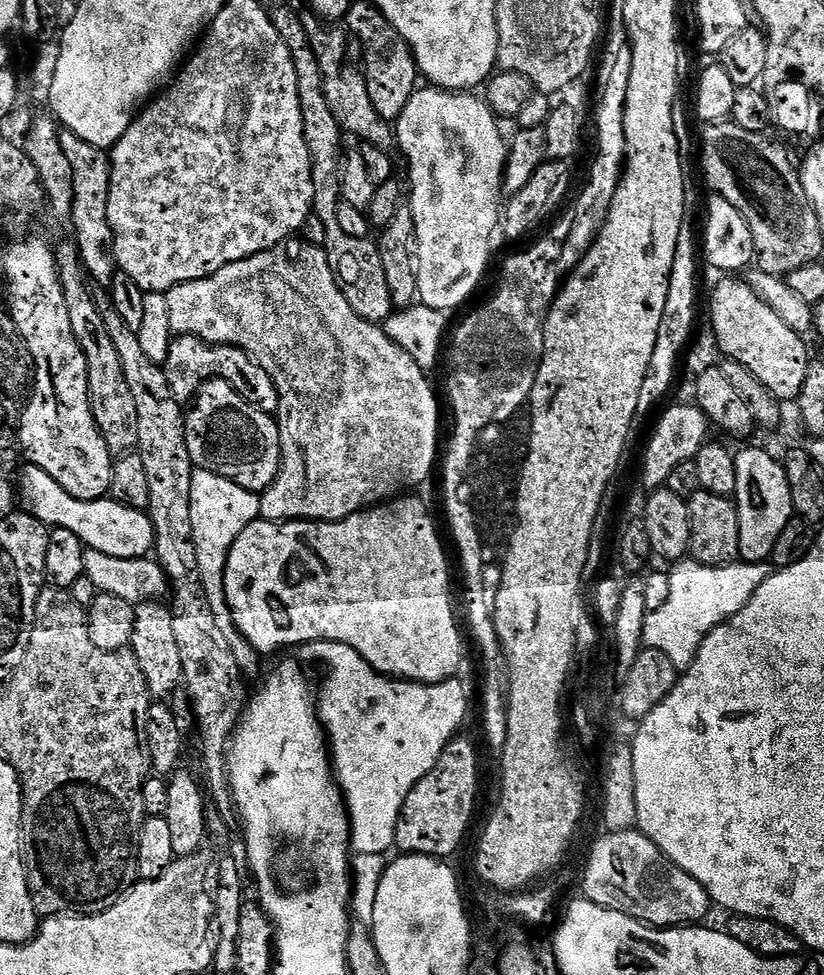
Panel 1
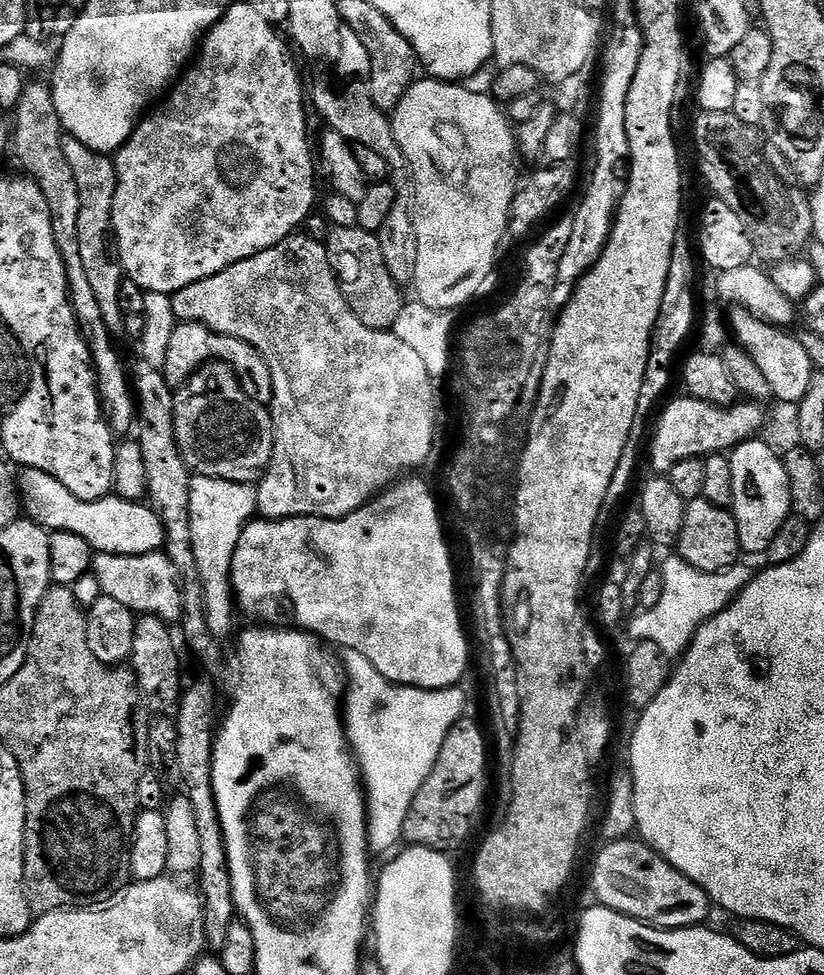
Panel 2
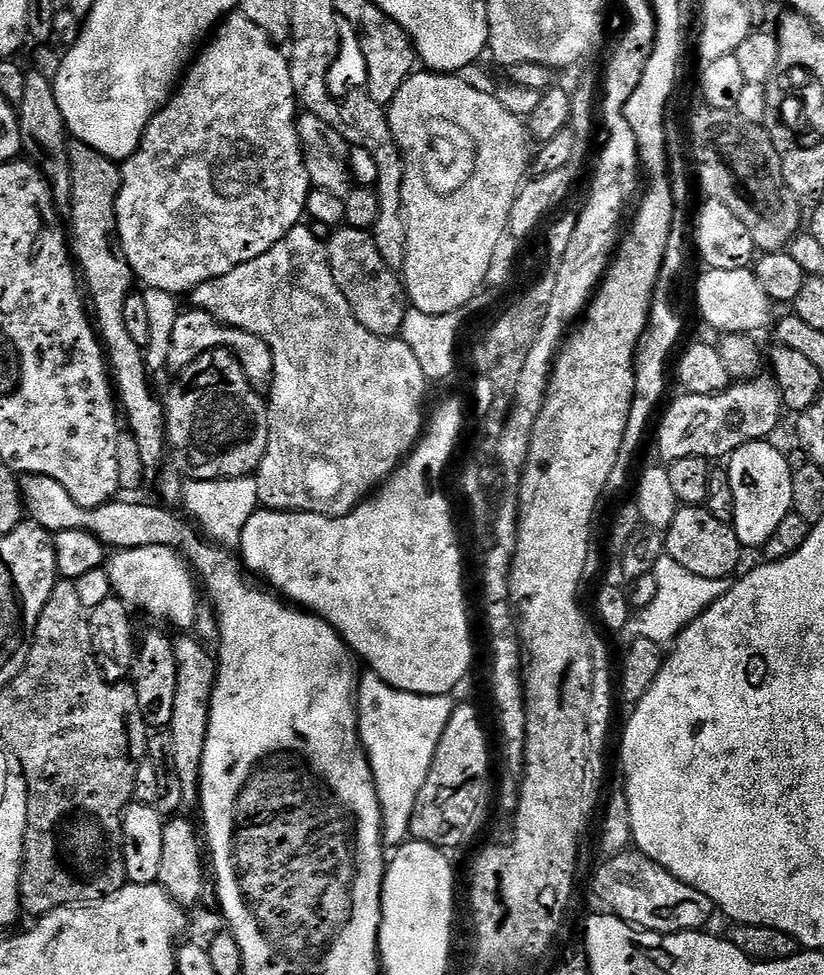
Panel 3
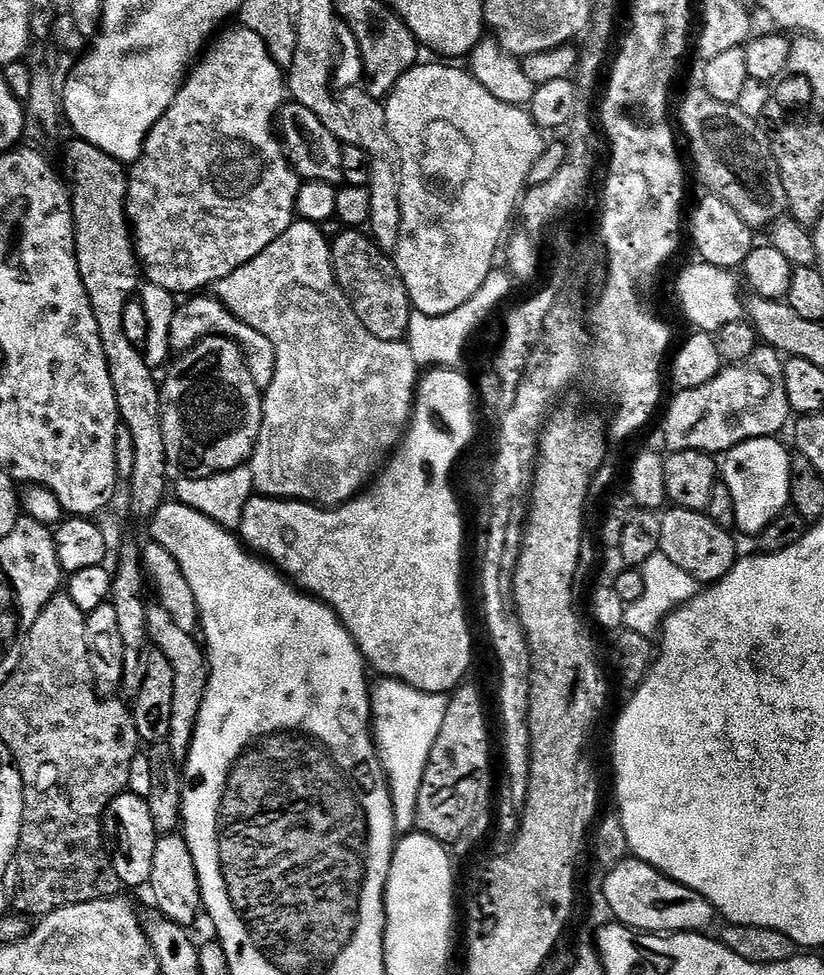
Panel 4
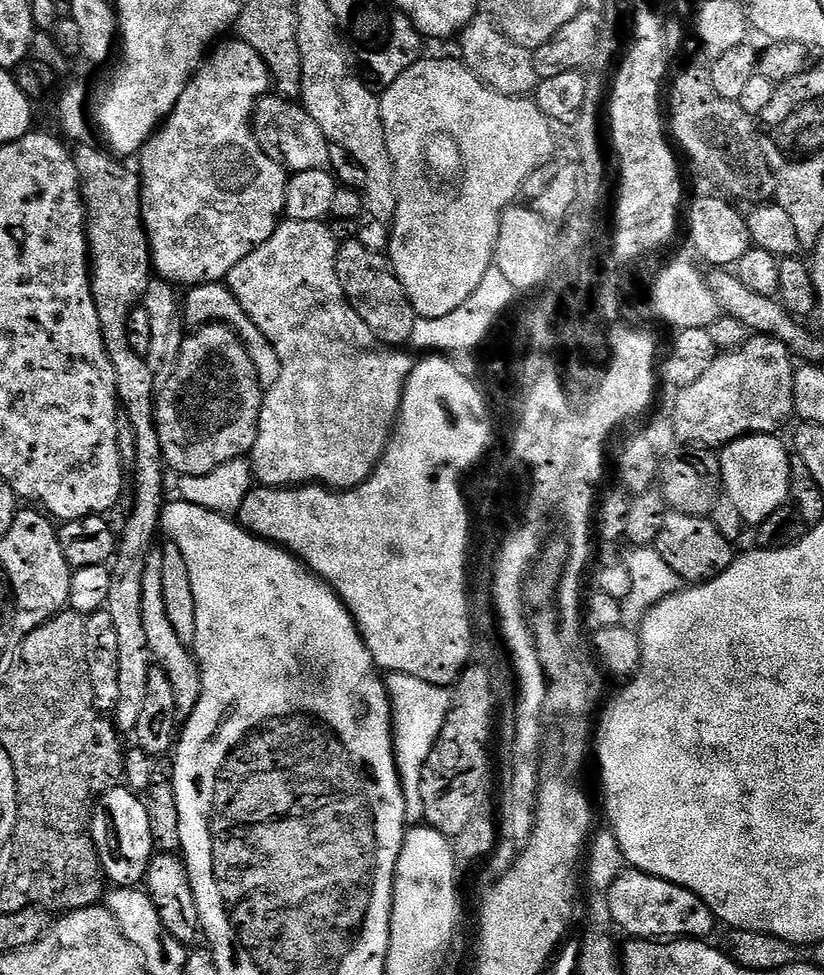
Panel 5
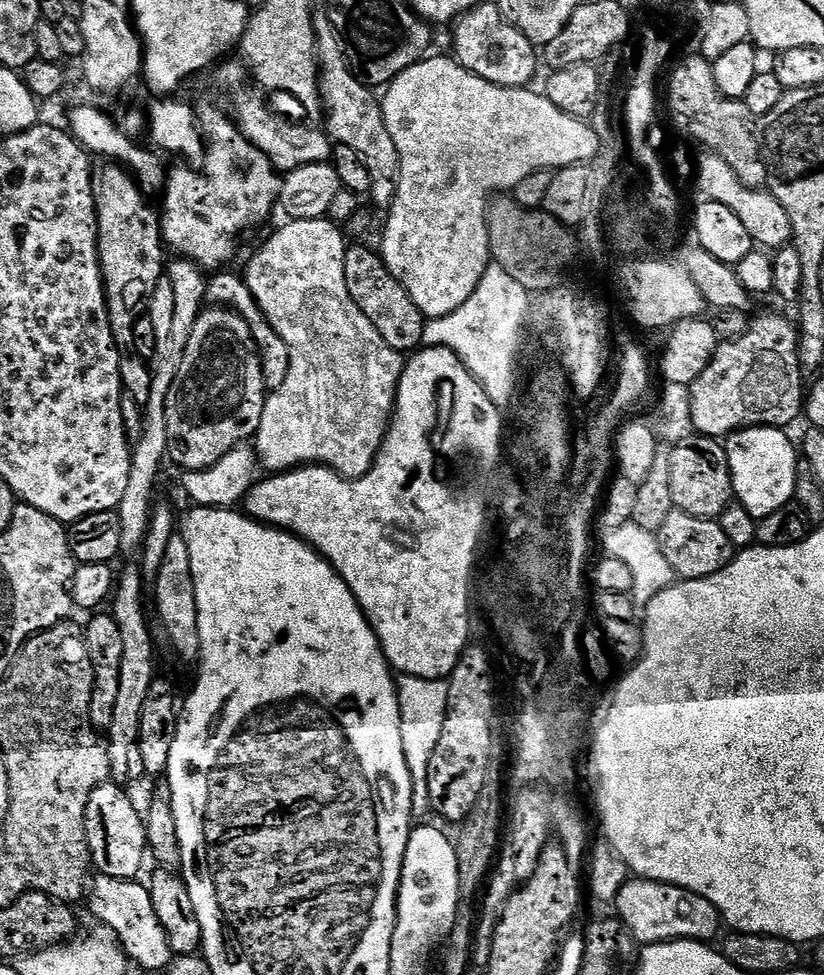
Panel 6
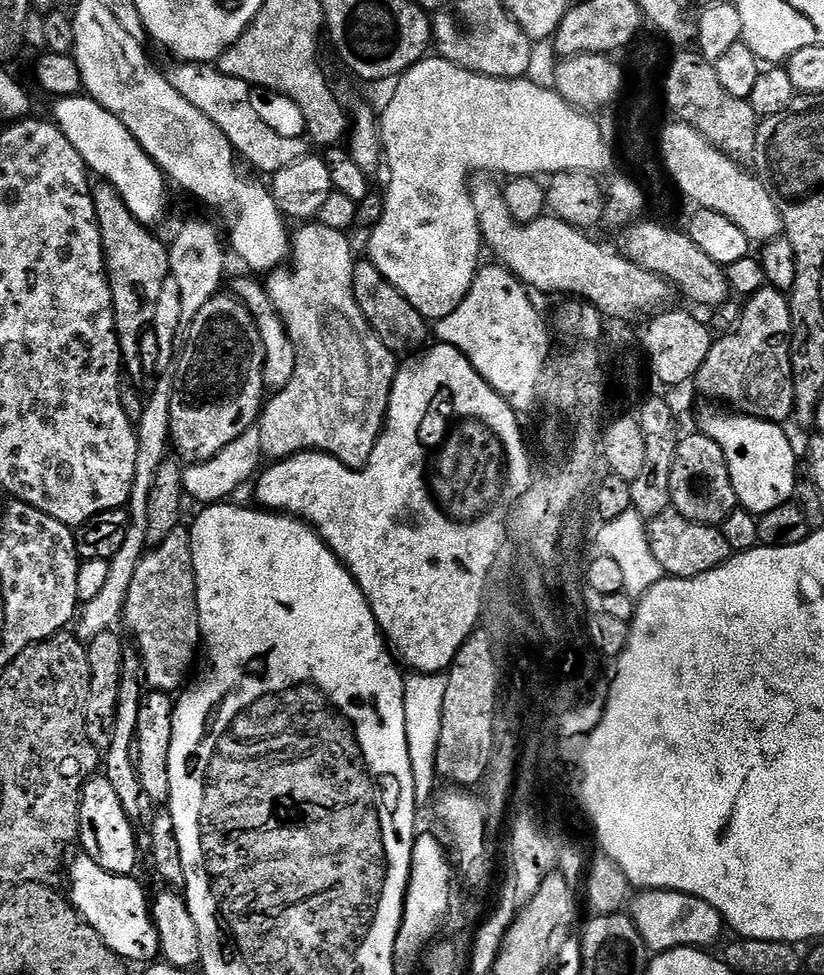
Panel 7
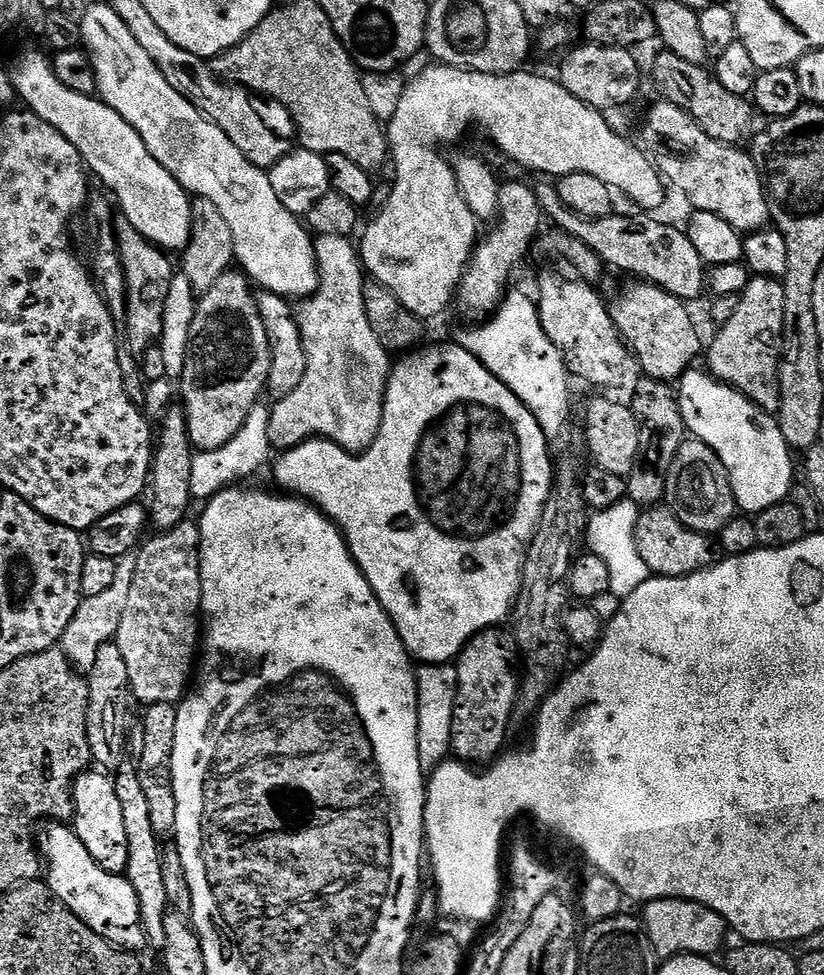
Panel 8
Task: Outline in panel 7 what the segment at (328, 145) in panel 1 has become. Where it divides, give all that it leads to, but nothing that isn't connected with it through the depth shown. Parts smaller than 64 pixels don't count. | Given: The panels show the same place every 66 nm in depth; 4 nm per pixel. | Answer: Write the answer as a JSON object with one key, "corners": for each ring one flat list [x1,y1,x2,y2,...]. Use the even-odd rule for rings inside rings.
{"corners":[[366,258,361,260,362,262,357,261,354,264,352,285,354,286,355,301,358,302,359,309,362,310,362,314,366,318,368,325,378,334,378,338,383,345,387,349,390,349,391,352,396,353,396,355,404,356,419,351,427,343,425,341,427,336,430,336,429,323,415,310,414,306,410,305,410,302,402,298,402,294,398,290,395,290,390,282,386,282,382,278,382,274,378,273,378,268,370,260]]}

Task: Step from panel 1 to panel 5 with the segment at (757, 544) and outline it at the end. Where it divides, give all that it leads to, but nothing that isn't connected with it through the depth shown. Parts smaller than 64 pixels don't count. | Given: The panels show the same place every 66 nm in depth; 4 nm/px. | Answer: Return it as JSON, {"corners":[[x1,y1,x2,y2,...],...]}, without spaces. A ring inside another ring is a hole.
{"corners":[[753,434,732,440,719,449,720,473,724,479,723,495,734,501,745,525,755,526,766,522,774,510,789,503,790,452,788,456,780,438,776,434]]}

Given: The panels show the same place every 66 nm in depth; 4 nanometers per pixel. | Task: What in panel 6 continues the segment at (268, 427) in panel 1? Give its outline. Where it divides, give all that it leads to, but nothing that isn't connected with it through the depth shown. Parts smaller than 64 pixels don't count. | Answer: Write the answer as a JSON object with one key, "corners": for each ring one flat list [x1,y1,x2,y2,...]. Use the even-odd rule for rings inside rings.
{"corners":[[208,306,200,312,197,318,197,324,190,334,189,342,186,343,185,354,182,357,182,364,178,367,177,377,170,386,169,393,166,394,166,438,168,439,167,459,180,467,180,470,197,472,198,470,206,470,210,466,214,466,214,462,218,462,218,458,226,458,226,454,230,454,230,450,234,450,240,444,251,441,256,435,258,426,262,422,262,410,266,399,266,389,264,379,262,378,262,366,260,358,255,353,256,343,250,334,250,326,246,326,246,322,239,314,230,308,223,306]]}

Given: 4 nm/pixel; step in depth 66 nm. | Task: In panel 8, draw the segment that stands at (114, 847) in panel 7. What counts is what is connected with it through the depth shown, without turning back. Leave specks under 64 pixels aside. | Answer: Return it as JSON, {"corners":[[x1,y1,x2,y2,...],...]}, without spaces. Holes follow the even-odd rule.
{"corners":[[100,770,81,772,72,785,72,814,75,834,82,846,90,850,90,858,94,858,94,862,98,862,102,870,127,873,126,825,122,819,122,802,118,802,115,779]]}

